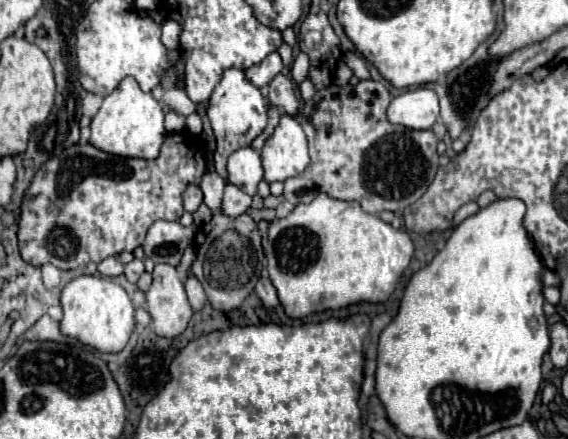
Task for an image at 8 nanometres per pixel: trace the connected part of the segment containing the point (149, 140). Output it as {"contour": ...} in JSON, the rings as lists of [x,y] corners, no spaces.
{"contour":[[[123,78],[119,86],[103,100],[103,106],[91,120],[89,142],[103,152],[123,158],[157,158],[165,138],[163,122],[165,114],[161,104],[151,94],[145,94],[133,78]]]}

